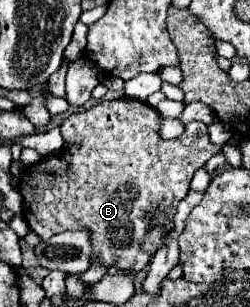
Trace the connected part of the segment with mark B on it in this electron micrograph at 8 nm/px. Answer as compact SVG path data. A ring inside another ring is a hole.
M123 97L123 99L113 99L113 101L101 101L101 103L97 103L93 109L89 109L87 113L75 113L75 115L67 117L65 123L61 125L61 133L63 133L63 139L65 139L65 141L71 141L71 143L73 143L73 147L71 147L71 149L63 149L59 155L45 157L41 163L29 167L29 169L25 171L23 181L21 181L21 191L19 191L19 193L23 195L23 217L25 217L25 221L29 223L29 227L31 227L43 241L47 241L47 239L49 239L51 235L55 235L55 233L87 229L87 231L93 233L93 235L89 235L89 237L91 237L91 245L93 245L91 263L101 263L101 265L105 265L107 269L115 267L117 271L127 271L127 273L137 273L137 271L141 271L141 269L151 261L151 257L157 253L157 249L165 243L165 235L173 231L173 227L175 227L175 225L173 225L173 217L175 217L175 211L177 211L177 203L187 195L193 173L195 173L199 167L203 167L203 165L211 159L211 155L215 155L215 153L219 153L219 151L223 149L223 145L213 145L213 143L209 141L207 127L205 127L203 123L199 123L199 121L189 123L189 125L185 127L183 135L177 137L177 139L171 139L171 141L163 141L163 139L159 137L157 129L159 129L159 113L157 113L153 107L149 107L147 103L137 101L137 99L127 99L127 97Z

